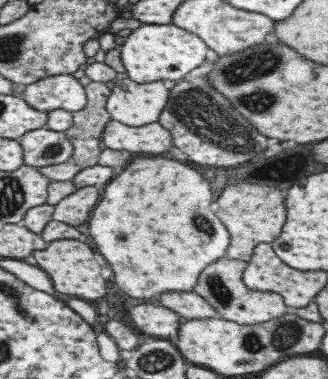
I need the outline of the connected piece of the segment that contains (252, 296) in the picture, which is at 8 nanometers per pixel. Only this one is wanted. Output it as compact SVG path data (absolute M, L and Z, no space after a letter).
M226 255L215 259L213 263L202 269L191 292L196 293L212 307L214 317L233 321L238 325L256 325L292 312L292 309L284 305L280 295L247 289L241 281L243 267L244 263L241 260L237 261Z

